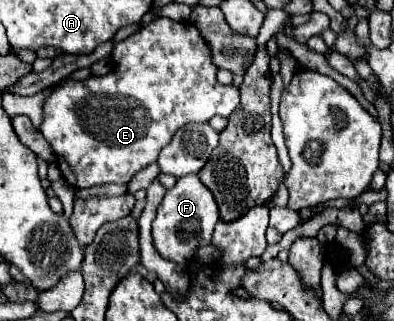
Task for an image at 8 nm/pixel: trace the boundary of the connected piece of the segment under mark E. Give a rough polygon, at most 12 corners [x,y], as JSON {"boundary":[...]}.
{"boundary":[[192,22],[66,78],[40,132],[76,188],[128,184],[188,122],[228,118]]}

